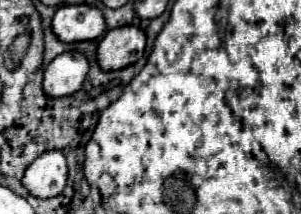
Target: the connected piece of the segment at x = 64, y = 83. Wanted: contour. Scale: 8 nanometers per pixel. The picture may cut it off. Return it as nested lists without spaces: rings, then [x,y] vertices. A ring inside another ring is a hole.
[[[66,51],[58,55],[44,73],[44,89],[48,97],[64,97],[76,93],[86,75],[88,75],[88,61],[80,51]]]

